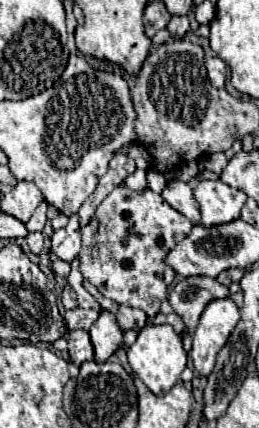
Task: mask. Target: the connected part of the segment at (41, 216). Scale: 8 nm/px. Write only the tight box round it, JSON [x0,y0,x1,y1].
[26,201,48,231]

